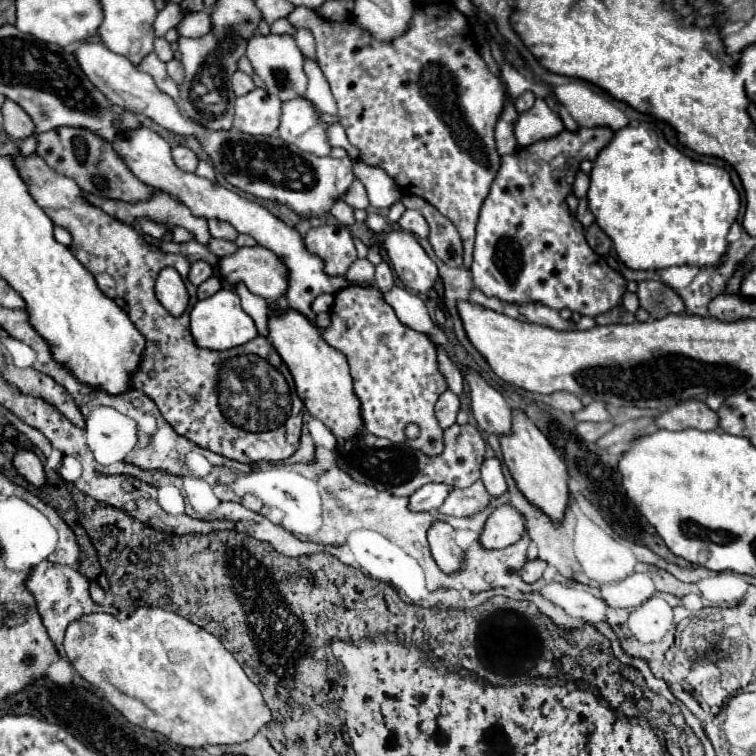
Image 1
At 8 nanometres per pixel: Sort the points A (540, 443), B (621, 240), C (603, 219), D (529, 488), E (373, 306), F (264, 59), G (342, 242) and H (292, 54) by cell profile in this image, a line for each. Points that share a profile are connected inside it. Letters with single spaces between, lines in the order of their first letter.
A D
B C
E
F H
G

